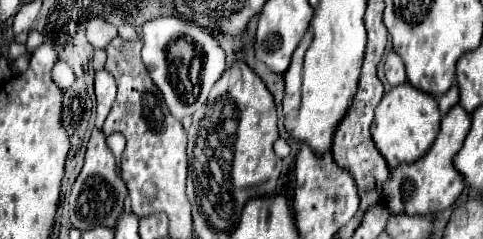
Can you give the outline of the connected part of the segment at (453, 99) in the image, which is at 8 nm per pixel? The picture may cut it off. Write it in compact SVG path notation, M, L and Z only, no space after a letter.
M454 83L446 93L442 93L442 95L438 97L440 113L442 113L442 115L446 115L446 113L450 111L450 107L454 107L454 105L458 103L458 99L460 99L460 95L458 95L458 85Z

